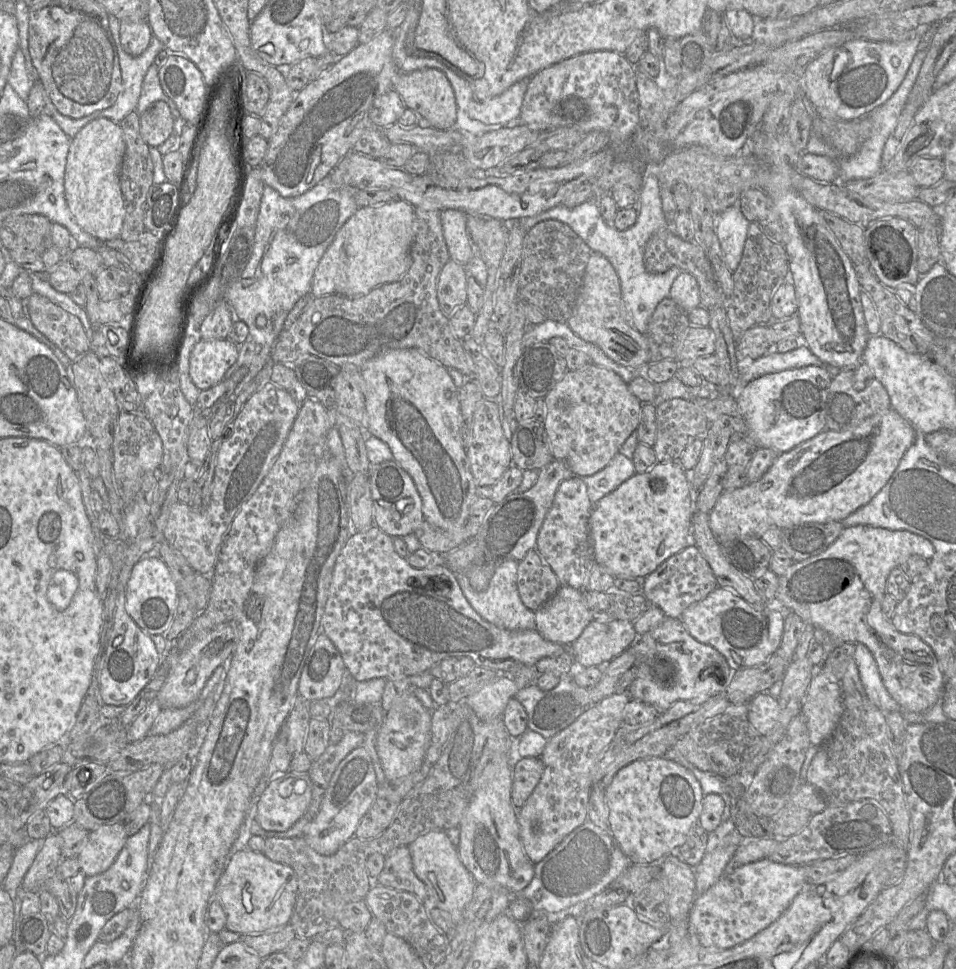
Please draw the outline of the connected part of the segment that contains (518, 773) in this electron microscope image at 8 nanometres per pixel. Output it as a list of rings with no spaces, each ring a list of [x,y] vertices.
[[[525,757],[512,769],[511,800],[516,809],[521,808],[539,783],[544,772],[540,757]]]

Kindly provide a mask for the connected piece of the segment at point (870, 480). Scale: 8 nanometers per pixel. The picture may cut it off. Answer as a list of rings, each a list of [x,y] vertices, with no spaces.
[[[892,408],[846,431],[825,429],[790,451],[778,454],[760,480],[733,491],[723,491],[709,513],[709,526],[716,537],[760,538],[772,528],[842,521],[867,504],[884,487],[914,440],[915,430],[912,425]]]

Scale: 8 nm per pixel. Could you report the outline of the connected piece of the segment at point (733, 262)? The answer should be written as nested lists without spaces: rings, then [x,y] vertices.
[[[739,203],[717,214],[716,234],[724,261],[731,271],[736,270],[741,260],[749,224]]]

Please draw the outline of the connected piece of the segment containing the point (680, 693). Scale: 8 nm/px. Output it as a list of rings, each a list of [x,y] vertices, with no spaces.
[[[666,617],[656,628],[639,635],[632,645],[637,674],[628,692],[631,699],[651,705],[659,713],[679,700],[701,705],[724,691],[734,673],[725,657],[715,648],[694,639],[679,618]]]

